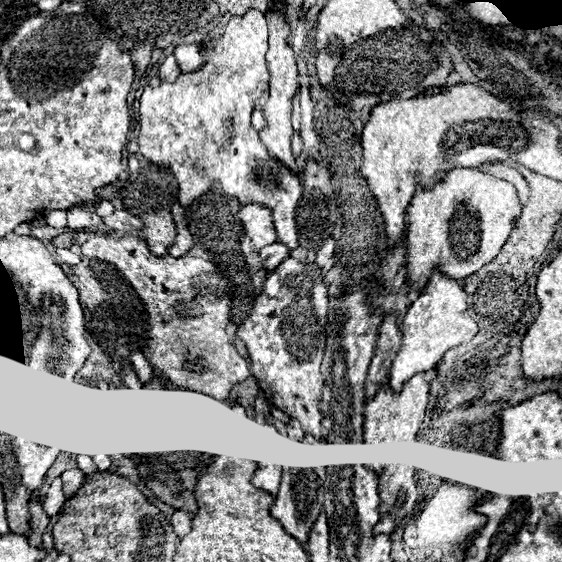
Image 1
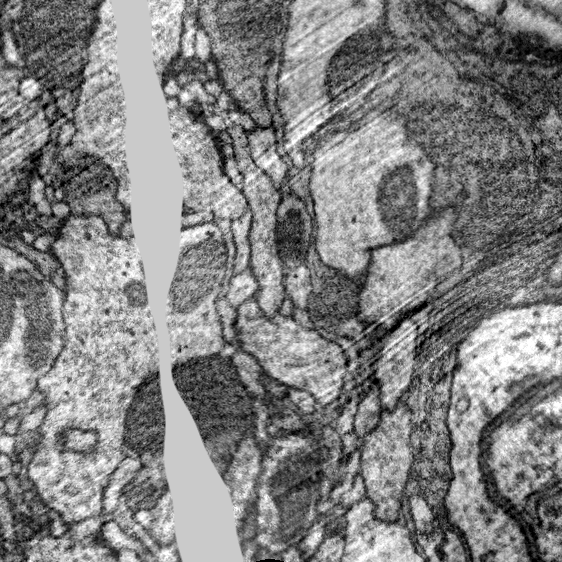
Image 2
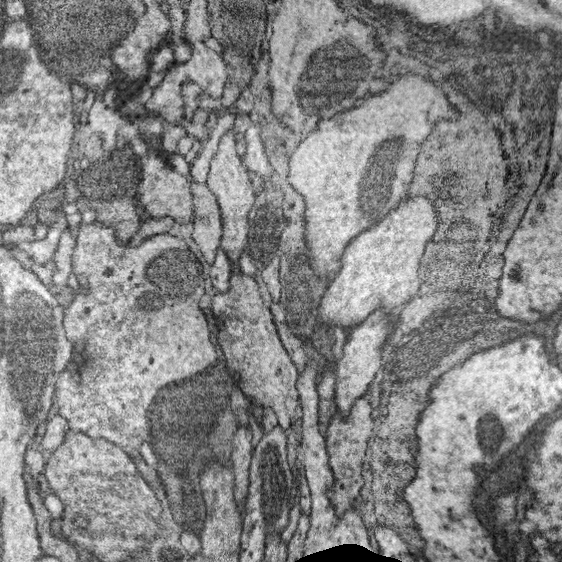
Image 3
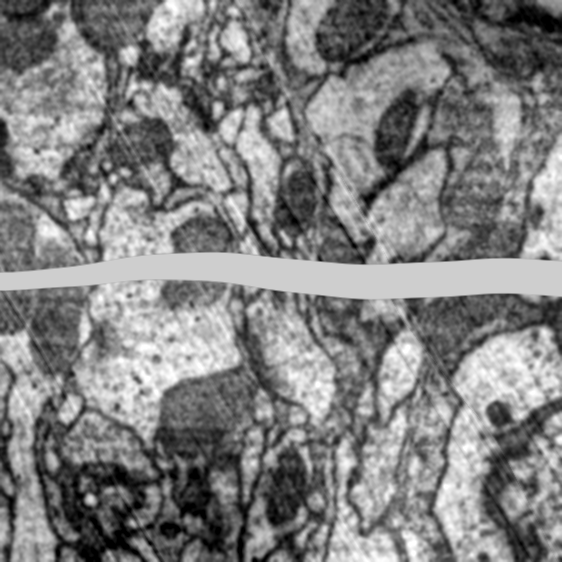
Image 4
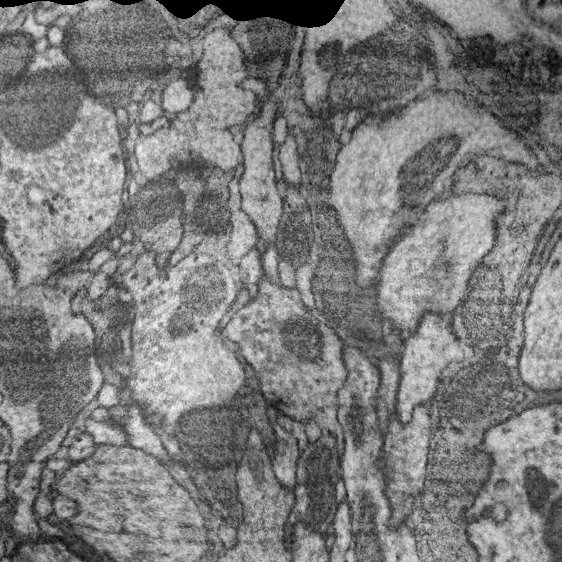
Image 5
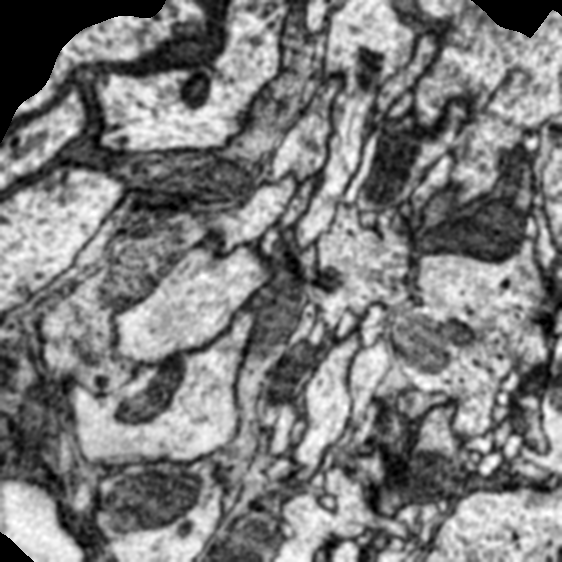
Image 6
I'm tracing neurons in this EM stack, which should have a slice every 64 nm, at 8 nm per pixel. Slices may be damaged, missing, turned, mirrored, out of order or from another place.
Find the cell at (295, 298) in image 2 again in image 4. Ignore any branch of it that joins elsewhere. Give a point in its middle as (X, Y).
(305, 243)

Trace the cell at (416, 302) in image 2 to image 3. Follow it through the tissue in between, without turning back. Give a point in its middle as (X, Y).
(378, 273)

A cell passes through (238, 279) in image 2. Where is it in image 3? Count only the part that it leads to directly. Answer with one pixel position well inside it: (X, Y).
(221, 272)

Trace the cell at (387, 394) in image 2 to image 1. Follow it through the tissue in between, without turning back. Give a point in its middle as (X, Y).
(436, 324)

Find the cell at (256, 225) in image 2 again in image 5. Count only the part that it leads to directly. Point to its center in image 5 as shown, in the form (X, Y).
(260, 199)

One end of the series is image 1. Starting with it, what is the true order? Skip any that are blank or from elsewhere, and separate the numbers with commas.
1, 5, 6, 3, 4, 2

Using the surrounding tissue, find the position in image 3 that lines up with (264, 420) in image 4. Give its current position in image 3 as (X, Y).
(243, 426)

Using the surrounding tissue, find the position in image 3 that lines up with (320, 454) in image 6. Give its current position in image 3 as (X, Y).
(220, 135)

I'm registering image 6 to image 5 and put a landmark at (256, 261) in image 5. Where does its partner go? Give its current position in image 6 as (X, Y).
(357, 339)

